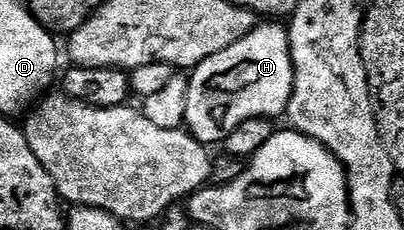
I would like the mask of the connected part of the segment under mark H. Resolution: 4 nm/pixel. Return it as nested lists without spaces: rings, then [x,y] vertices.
[[[282,24],[255,25],[248,36],[193,67],[189,80],[185,129],[200,143],[225,143],[226,137],[240,128],[244,120],[281,119],[292,100],[294,87],[290,31]]]

